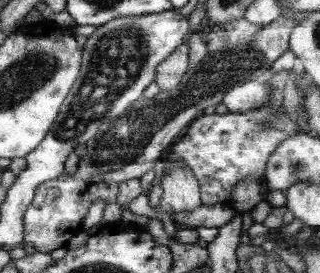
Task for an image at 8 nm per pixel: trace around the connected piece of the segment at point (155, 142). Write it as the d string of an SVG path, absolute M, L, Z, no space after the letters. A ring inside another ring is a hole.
M290 18L275 19L260 28L248 43L207 54L198 65L187 70L176 89L160 91L153 99L142 97L123 116L99 126L95 137L86 143L86 157L80 158L74 174L64 171L60 177L39 185L35 199L24 213L24 243L32 243L38 252L48 254L54 249L67 247L71 237L82 231L82 221L96 200L114 203L120 182L140 179L153 169L155 163L163 159L171 146L182 137L191 125L190 121L194 122L204 114L202 109L222 103L224 93L234 85L267 74L274 61L289 51L290 32L296 24Z

